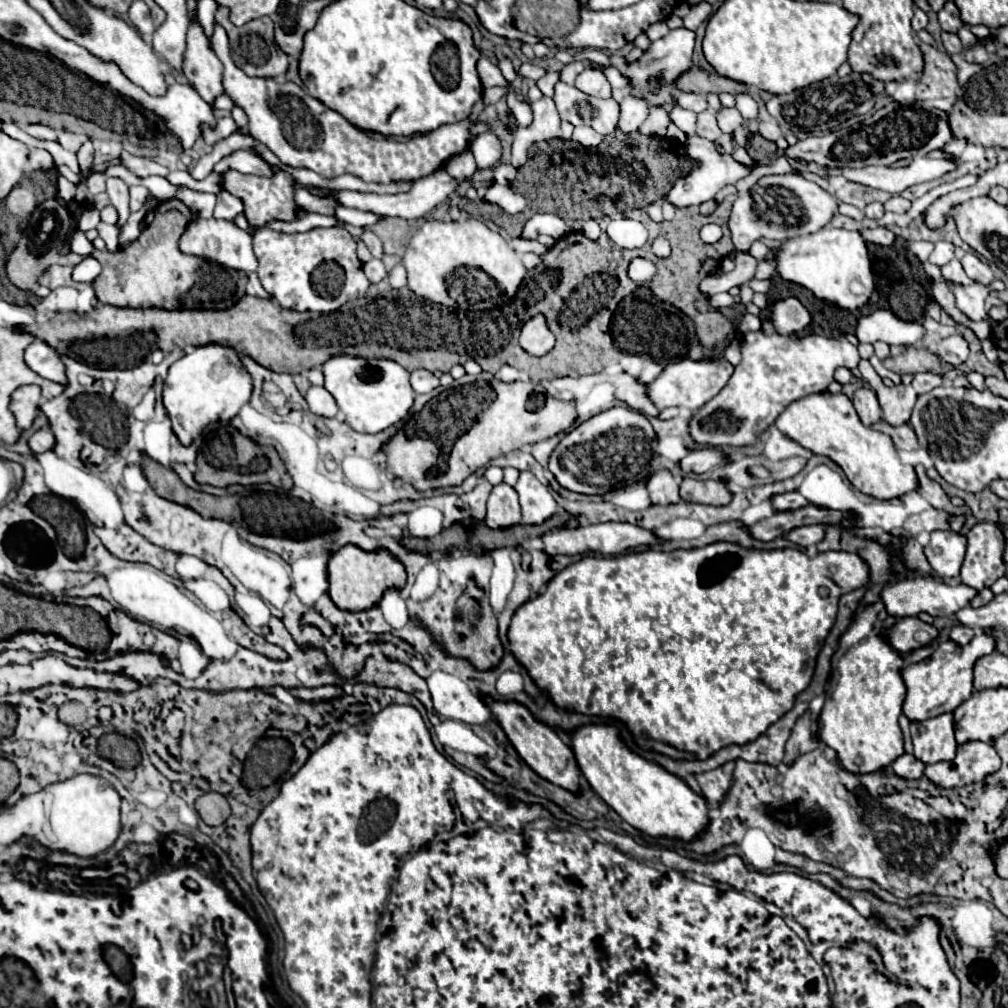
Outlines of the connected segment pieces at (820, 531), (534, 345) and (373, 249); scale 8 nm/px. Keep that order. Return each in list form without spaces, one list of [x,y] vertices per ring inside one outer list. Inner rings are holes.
[[[817,524],[817,526],[797,526],[797,528],[793,528],[785,534],[787,540],[791,540],[791,542],[803,546],[803,548],[817,544],[823,536],[825,536],[825,526],[821,526],[821,524]]]
[[[537,314],[537,316],[529,318],[529,324],[521,326],[519,344],[531,356],[543,356],[553,348],[555,336],[551,334],[551,330],[547,326],[545,314]]]
[[[365,230],[365,234],[361,236],[361,240],[365,242],[365,246],[369,248],[369,252],[373,254],[373,258],[383,258],[383,248],[381,248],[381,240],[371,232],[371,230]]]

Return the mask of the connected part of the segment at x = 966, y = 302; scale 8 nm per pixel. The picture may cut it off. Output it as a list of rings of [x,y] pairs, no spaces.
[[[949,284],[955,292],[955,298],[957,298],[957,308],[971,320],[979,321],[981,319],[991,320],[991,327],[994,328],[997,322],[989,318],[987,312],[985,312],[985,298],[987,294],[991,292],[989,286],[981,286],[981,284],[971,284],[971,286],[959,286],[959,284]]]

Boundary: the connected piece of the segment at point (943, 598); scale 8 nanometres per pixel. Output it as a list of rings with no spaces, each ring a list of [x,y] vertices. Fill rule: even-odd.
[[[907,578],[907,580],[901,580],[901,582],[895,582],[895,584],[887,584],[883,590],[881,590],[881,600],[887,608],[887,614],[891,618],[905,618],[905,616],[917,616],[921,612],[927,612],[931,614],[933,618],[935,616],[953,616],[959,608],[965,608],[971,598],[975,596],[977,592],[965,584],[949,584],[949,582],[937,582],[933,578]]]

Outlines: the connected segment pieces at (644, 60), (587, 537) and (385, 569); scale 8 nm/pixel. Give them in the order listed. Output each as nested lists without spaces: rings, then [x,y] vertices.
[[[687,28],[671,30],[661,40],[651,42],[651,46],[643,52],[643,56],[637,62],[627,62],[623,56],[611,56],[611,64],[629,80],[629,86],[641,96],[649,106],[665,106],[671,104],[671,92],[675,90],[675,82],[681,74],[685,74],[691,68],[691,54],[695,46],[695,32]]]
[[[599,522],[599,524],[591,524],[591,526],[579,526],[579,528],[557,528],[551,530],[543,536],[545,542],[545,552],[555,556],[555,554],[567,554],[567,556],[575,556],[575,554],[583,554],[583,552],[599,552],[599,554],[621,554],[629,548],[637,548],[637,546],[657,546],[663,544],[663,538],[659,538],[655,532],[645,530],[637,524],[629,524],[629,522]]]
[[[343,546],[329,558],[329,590],[327,594],[337,608],[349,612],[361,612],[377,606],[381,596],[389,588],[401,590],[405,586],[407,574],[401,562],[397,562],[387,550],[383,552],[363,552],[357,546]]]

